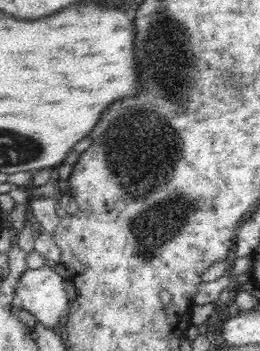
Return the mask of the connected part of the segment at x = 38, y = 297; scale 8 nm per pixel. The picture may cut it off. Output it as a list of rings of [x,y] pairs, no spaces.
[[[46,266],[36,268],[36,270],[25,270],[20,278],[20,282],[16,285],[16,296],[21,300],[21,307],[30,312],[37,322],[43,324],[46,328],[54,328],[57,326],[62,317],[69,310],[69,298],[65,291],[65,280],[59,276],[54,269]]]

